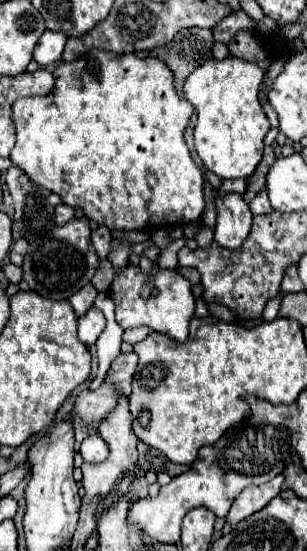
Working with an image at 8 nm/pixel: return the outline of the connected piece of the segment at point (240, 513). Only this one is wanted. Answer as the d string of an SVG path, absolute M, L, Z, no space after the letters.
M275 476L271 482L263 484L263 486L249 486L245 488L233 502L227 518L225 518L225 528L223 534L227 534L237 522L245 520L247 516L259 512L261 508L265 508L269 504L269 500L273 500L279 492L281 492L281 484L283 484L283 476Z

